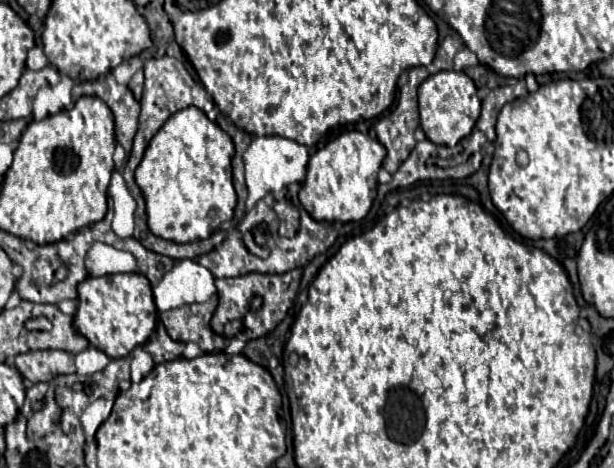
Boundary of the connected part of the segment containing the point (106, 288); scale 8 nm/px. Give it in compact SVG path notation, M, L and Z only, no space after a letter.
M142 274L88 276L78 284L78 312L74 316L74 328L110 358L128 356L136 346L144 344L156 328L156 318L158 310L152 302L152 288L148 278Z

